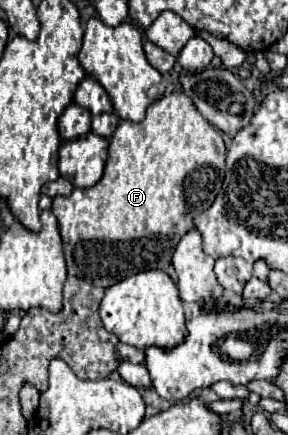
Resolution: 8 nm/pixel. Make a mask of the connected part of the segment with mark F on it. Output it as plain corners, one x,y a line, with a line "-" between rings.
172,91
170,95
164,95
162,99
154,101
148,111
146,111
146,119
140,121
140,123
132,123
132,121
122,121
112,139
110,139
110,155
108,155
108,161
106,161
106,169
104,169
104,175
102,179
94,185
94,187
88,187
88,189
74,189
70,197
62,197
58,195
52,203
52,213
56,215
58,219
58,227
60,227
60,235
62,235
62,243
64,243
64,255
66,255
66,265
68,265
68,275
72,277
80,277
80,279
86,279
94,285
100,285
100,287
110,287
118,281
122,281
124,277
130,277
134,273
140,273
140,271
148,271
148,269
164,269
170,265
170,257
174,253
174,247
178,245
182,233
188,233
194,225
192,225
192,219
206,211
218,191
222,189
222,181
224,181
224,173
226,173
226,165
224,165
224,159
226,159
226,147
224,147
224,139
222,135
218,133
218,129
214,125
210,125
196,109
196,105
190,101
190,97
184,93
184,91

